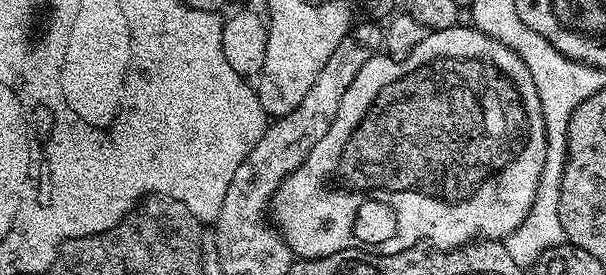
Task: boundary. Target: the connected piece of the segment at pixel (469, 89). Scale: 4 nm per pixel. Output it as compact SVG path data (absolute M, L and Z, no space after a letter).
M463 26L430 32L425 41L417 45L417 49L402 57L376 53L372 59L365 61L365 65L361 65L361 73L353 77L353 85L349 85L345 97L341 97L341 105L337 105L337 117L333 117L329 133L317 141L309 157L305 157L303 164L294 173L285 177L271 198L270 222L289 245L292 256L316 259L356 249L374 249L384 255L392 255L420 246L424 241L429 241L430 246L436 249L450 249L464 246L480 237L502 241L523 224L533 205L541 171L545 169L547 134L543 128L541 97L537 97L537 85L533 85L533 77L529 69L525 69L525 61L521 61L513 49L501 45L501 41L493 41L493 37L475 30L474 26Z

